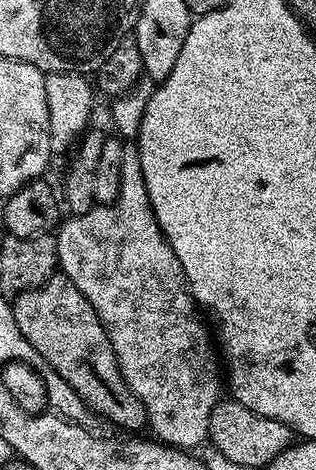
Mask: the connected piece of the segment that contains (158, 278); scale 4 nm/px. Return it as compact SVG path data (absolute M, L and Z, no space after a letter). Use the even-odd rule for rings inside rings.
M136 149L121 151L121 191L117 201L96 204L87 212L69 217L55 231L57 265L60 273L69 278L83 296L87 296L91 308L95 308L99 320L105 325L125 383L143 404L148 429L157 433L154 434L156 441L178 450L189 452L194 449L192 446L204 447L209 437L211 412L222 397L223 374L210 327L209 330L205 327L206 319L189 293L183 268L175 252L167 248L157 218L151 216L151 200Z

